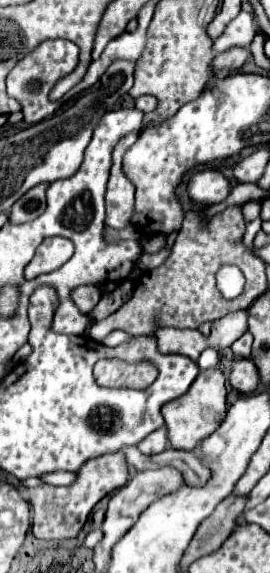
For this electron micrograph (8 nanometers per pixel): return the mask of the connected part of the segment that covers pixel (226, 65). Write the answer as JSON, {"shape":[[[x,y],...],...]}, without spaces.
{"shape":[[[233,48],[231,52],[217,54],[215,60],[213,60],[213,64],[215,64],[213,70],[233,70],[233,68],[241,68],[249,60],[249,56],[251,56],[249,48]]]}

